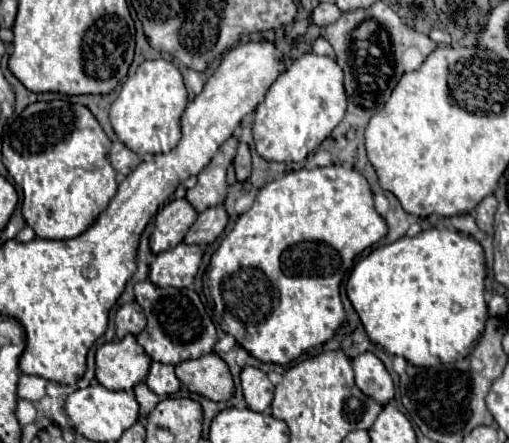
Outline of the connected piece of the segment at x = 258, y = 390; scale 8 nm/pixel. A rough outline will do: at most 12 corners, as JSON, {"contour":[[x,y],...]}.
{"contour":[[245,366],[241,386],[247,406],[269,412],[275,386],[255,366]]}

